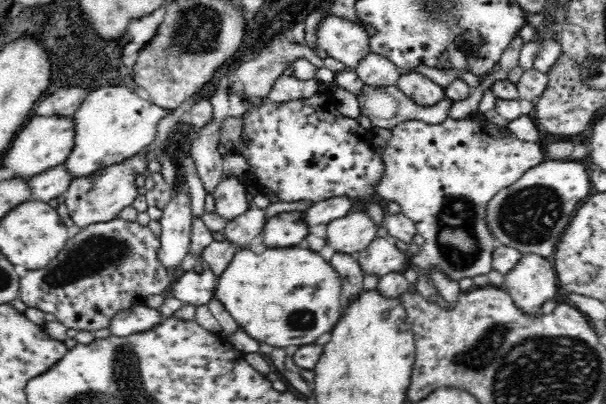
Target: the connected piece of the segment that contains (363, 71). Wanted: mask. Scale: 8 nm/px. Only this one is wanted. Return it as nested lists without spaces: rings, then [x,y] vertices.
[[[372,52],[356,65],[355,72],[364,83],[382,89],[397,85],[399,77],[406,73],[384,55]]]

